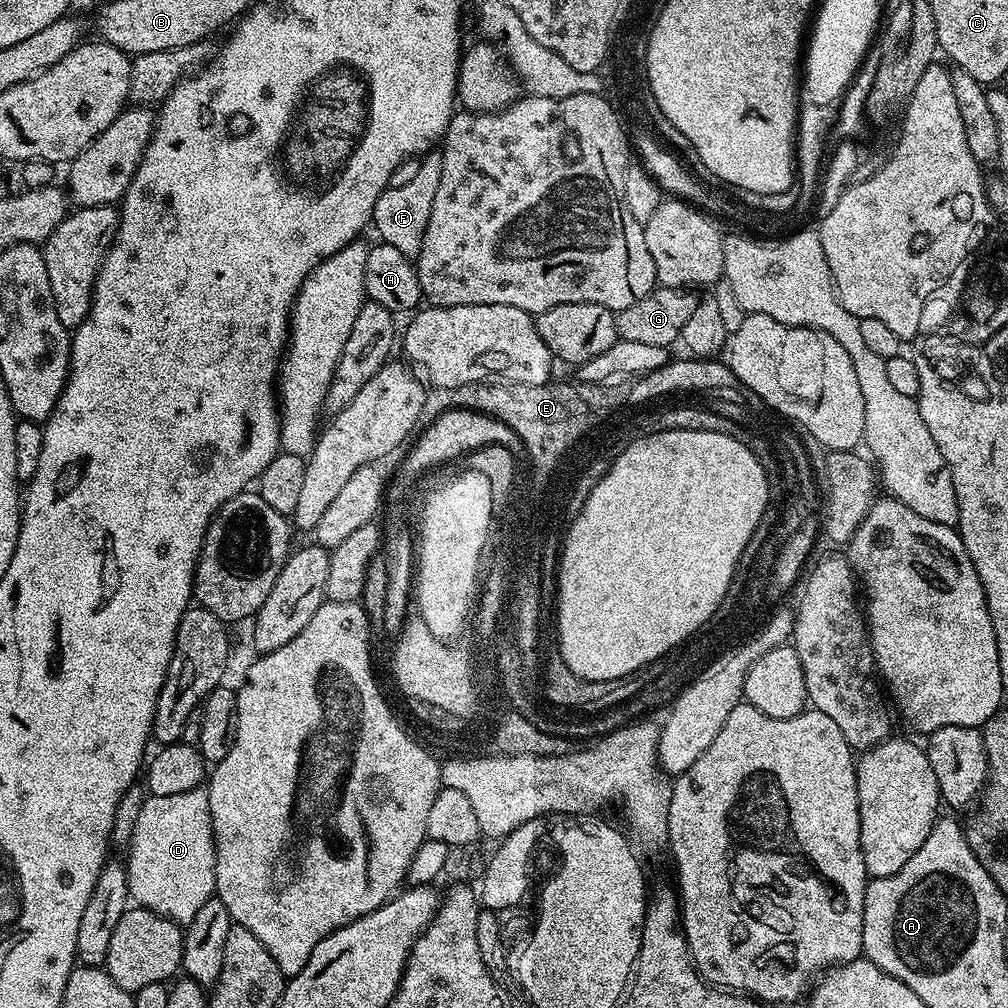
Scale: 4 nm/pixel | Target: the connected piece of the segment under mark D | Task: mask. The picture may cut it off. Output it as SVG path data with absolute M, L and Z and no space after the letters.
M203 787L186 794L149 795L139 811L132 841L126 848L128 895L139 907L150 910L178 925L187 926L198 909L213 899L216 891L216 847L212 837L212 819L207 791Z

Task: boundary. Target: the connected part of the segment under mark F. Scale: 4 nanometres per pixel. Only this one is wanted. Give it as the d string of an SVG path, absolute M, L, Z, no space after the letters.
M429 151L419 161L420 165L412 172L409 180L393 183L384 189L372 211L371 223L376 224L376 232L383 243L402 250L410 258L419 256L422 250L422 238L430 222L430 210L434 206L434 194L438 191L438 178L442 178L442 158L440 152Z

